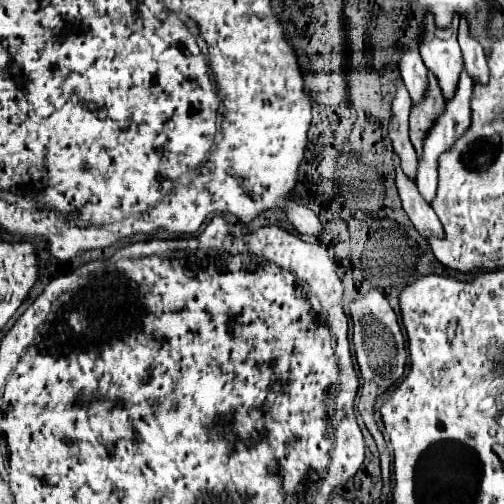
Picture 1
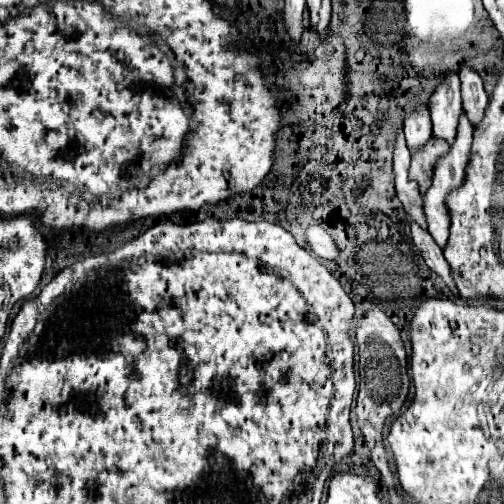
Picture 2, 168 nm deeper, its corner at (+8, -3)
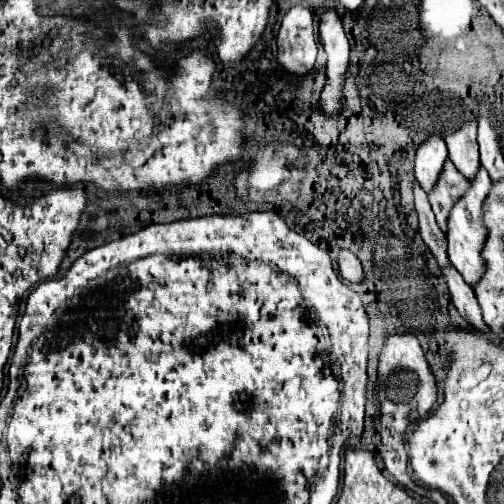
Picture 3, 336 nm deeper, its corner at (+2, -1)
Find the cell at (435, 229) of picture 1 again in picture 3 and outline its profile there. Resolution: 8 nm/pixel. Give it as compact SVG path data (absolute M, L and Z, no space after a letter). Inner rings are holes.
M448 266L448 268L442 268L442 274L448 282L448 288L450 288L450 296L452 296L452 302L456 306L456 310L460 312L460 316L478 332L484 332L488 334L488 326L486 322L482 320L482 310L478 306L478 300L474 296L474 290L470 286L466 286L466 282L460 278L458 270L454 270L454 266Z

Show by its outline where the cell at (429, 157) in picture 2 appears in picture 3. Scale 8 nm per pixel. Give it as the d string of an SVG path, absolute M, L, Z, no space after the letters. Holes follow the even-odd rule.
M448 160L442 170L442 178L434 188L434 194L428 194L432 210L436 214L436 222L444 232L448 230L448 214L452 206L458 202L458 198L462 198L462 194L466 194L466 190L466 178L462 178L462 174L458 174L458 170L454 170L454 164Z

